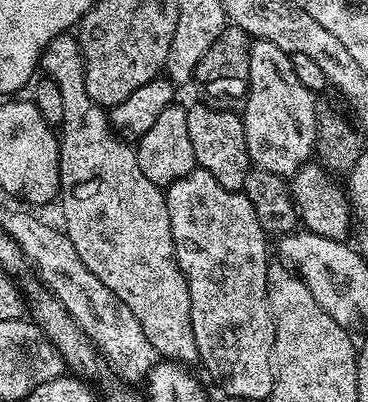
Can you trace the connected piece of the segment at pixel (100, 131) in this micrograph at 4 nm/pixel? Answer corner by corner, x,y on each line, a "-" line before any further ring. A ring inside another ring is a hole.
67,32
58,34
43,50
41,70
53,84
57,84
57,88
61,88
61,101
65,103
65,116
59,134
61,189
57,199
58,205
63,205
62,229
69,240
73,240
73,248
77,248
77,256
85,268
89,268
89,272
93,272
105,288
115,292
137,316
160,359
180,364
198,363
197,340
193,340
189,316
189,284
175,259
166,193
155,186
153,180
145,177
145,172
141,172
137,164
134,149
113,133
108,111
98,106
85,92
85,68
78,37

